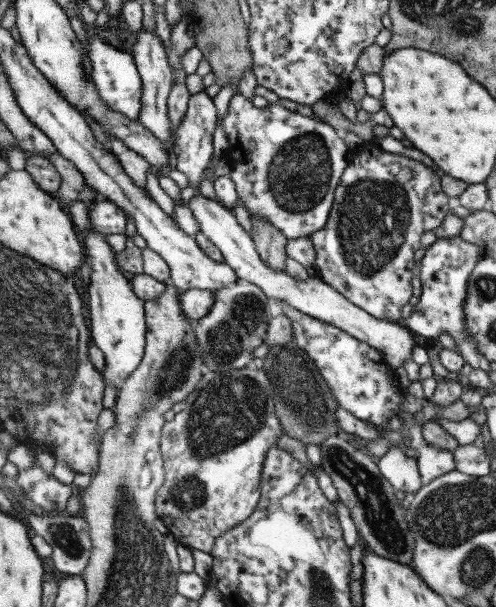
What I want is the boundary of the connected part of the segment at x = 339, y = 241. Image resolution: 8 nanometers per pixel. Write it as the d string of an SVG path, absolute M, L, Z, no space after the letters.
M375 141L362 143L357 148L351 149L350 154L349 167L345 170L341 178L341 185L337 188L335 203L333 204L331 216L329 216L328 225L320 231L317 231L316 234L311 237L317 255L316 265L318 268L318 277L328 285L331 285L334 289L337 289L339 293L345 295L354 305L365 309L365 311L374 317L393 322L402 322L401 315L403 315L403 313L401 313L401 311L403 311L403 307L409 304L411 297L413 297L411 279L415 277L415 273L413 273L415 263L417 263L417 261L415 261L415 251L421 249L424 234L427 231L436 231L445 221L449 210L451 210L449 209L449 195L444 191L441 174L435 172L433 167L427 167L425 163L421 163L421 161L416 161L405 155L387 153L387 151L383 151Z

